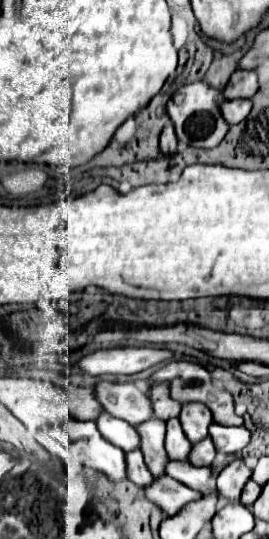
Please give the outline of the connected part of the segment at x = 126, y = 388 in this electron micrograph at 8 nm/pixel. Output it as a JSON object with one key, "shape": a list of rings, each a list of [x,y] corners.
{"shape":[[[101,381],[95,385],[95,397],[103,409],[129,425],[139,425],[153,417],[151,401],[145,391],[133,383],[107,383]]]}

